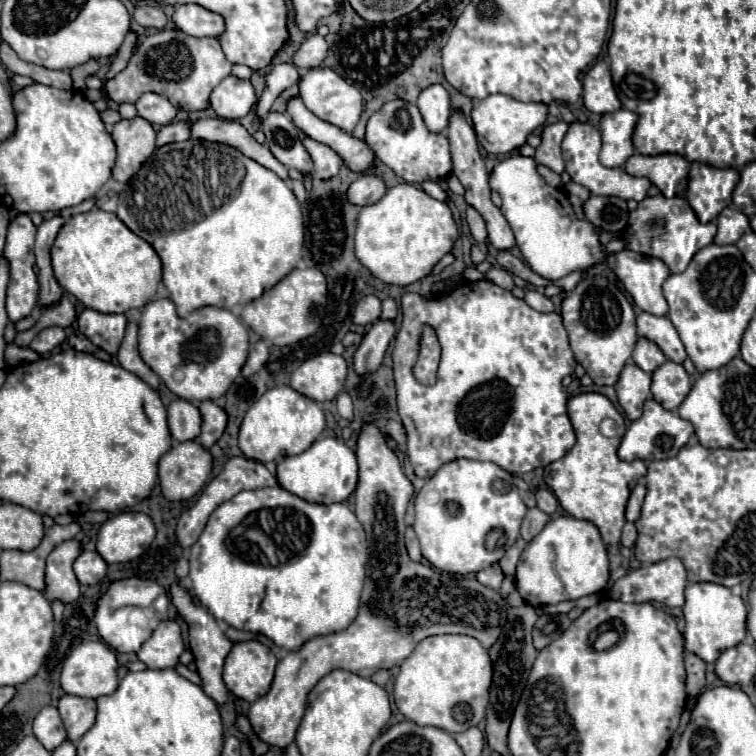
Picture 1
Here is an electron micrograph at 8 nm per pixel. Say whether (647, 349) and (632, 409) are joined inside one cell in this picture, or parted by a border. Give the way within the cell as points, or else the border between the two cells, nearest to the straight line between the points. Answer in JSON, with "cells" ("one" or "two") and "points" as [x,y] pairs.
{"cells":"two","points":[[632,360],[635,362],[635,365],[638,365],[643,371],[645,371],[645,373],[652,374]]}

